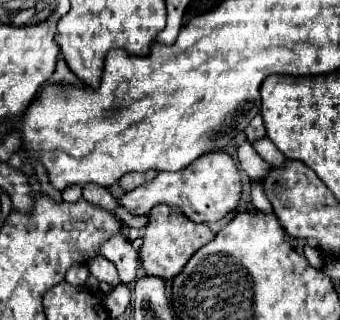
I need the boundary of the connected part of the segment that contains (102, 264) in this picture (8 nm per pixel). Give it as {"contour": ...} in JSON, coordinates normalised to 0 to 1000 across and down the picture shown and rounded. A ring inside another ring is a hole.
{"contour":[[[282,797],[276,809],[265,809],[265,816],[253,822],[253,834],[259,834],[259,847],[265,847],[288,878],[312,878],[324,897],[341,897],[341,891],[353,884],[353,872],[341,866],[341,834],[335,834],[318,809],[306,809],[306,803],[294,803],[294,797]]]}

